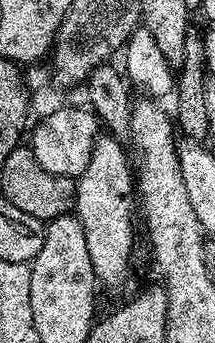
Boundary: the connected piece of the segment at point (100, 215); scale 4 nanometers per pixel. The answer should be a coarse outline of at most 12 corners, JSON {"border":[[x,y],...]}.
{"border":[[98,136],[77,182],[75,216],[102,286],[133,253],[135,175]]}

